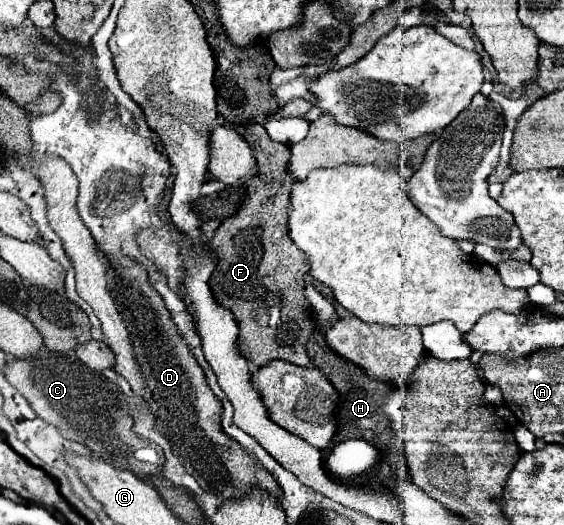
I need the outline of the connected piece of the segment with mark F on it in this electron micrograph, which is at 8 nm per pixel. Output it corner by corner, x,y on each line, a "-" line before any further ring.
256,121
238,125
236,131
250,143
258,169
266,177
244,181
246,199
238,211
224,219
216,229
206,251
216,255
216,269
210,277
214,299
232,311
238,319
238,345
244,357
260,367
274,359
284,359
300,367
310,365
306,341
314,331
310,303
304,295
304,275
308,261
288,237
290,187
294,179
288,175
288,145
276,143

